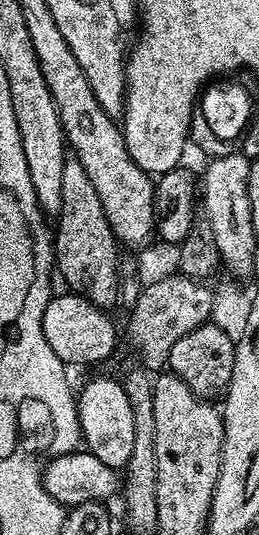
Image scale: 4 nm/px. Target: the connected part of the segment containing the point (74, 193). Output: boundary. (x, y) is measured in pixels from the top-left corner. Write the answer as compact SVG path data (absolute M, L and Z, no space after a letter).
M74 157L65 158L62 165L62 205L54 223L54 267L64 278L69 292L83 295L94 306L112 309L120 303L119 273L121 253L116 252L118 240L111 231L102 199L86 174L86 169Z

